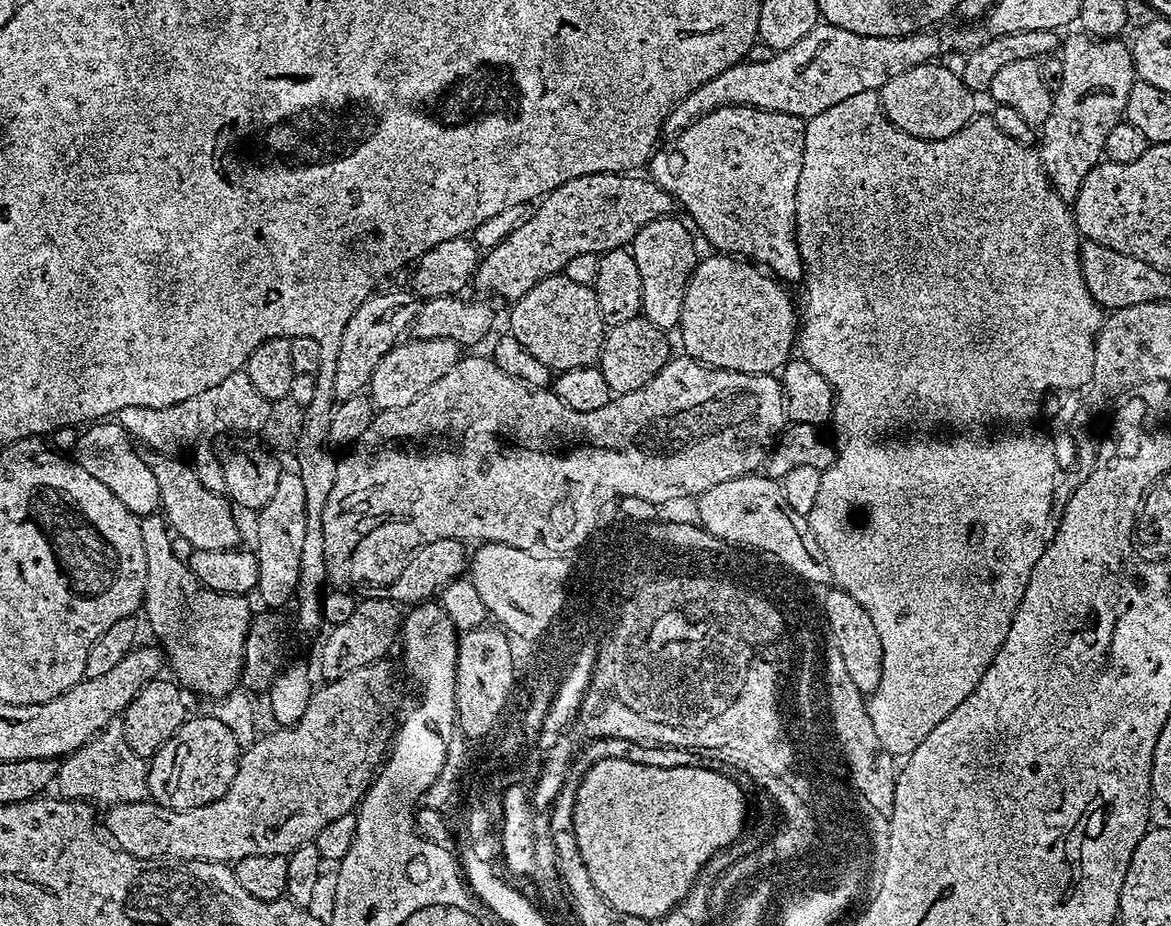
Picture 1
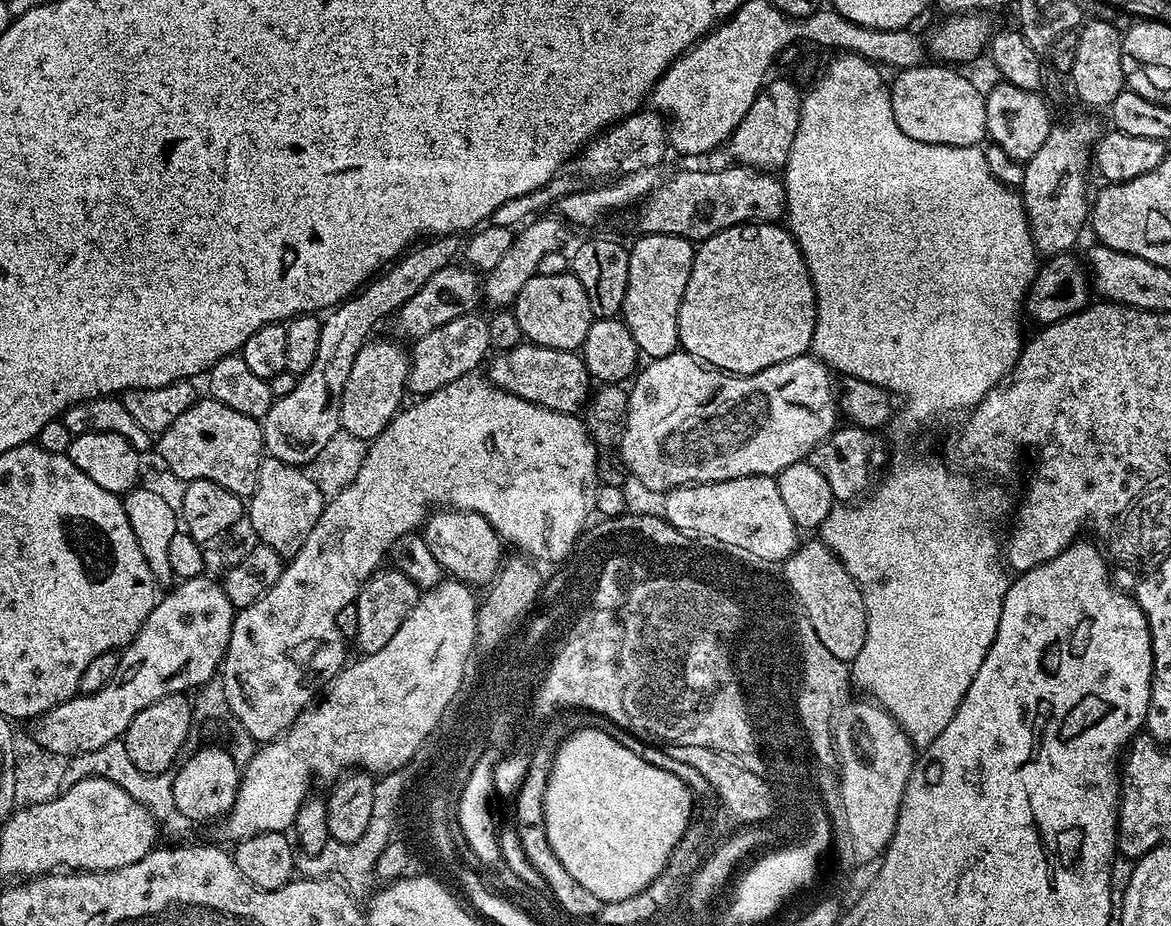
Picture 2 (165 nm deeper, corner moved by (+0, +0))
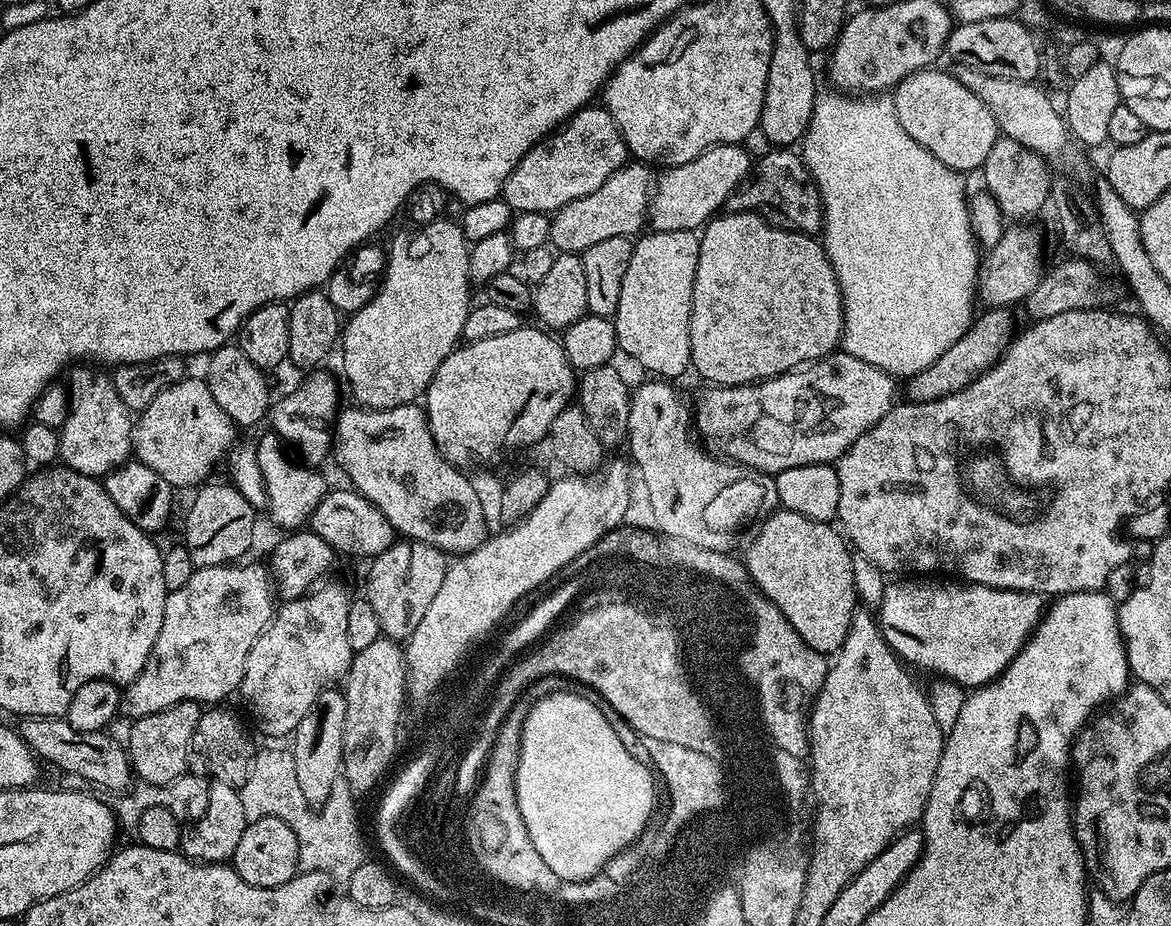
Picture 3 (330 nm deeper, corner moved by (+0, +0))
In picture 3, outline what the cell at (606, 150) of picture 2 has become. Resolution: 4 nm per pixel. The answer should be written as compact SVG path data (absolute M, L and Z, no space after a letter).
M602 106L580 108L568 120L565 120L551 136L538 141L527 154L514 166L514 170L506 178L502 199L511 206L513 213L547 212L555 214L562 206L574 202L574 198L582 198L586 194L594 194L610 174L629 163L630 153L614 118Z

